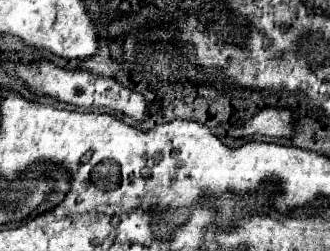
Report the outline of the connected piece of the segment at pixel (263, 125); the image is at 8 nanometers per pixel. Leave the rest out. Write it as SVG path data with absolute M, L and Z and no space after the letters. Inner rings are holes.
M262 109L246 121L242 129L232 133L234 137L268 135L268 137L290 137L292 135L292 113L286 109Z

